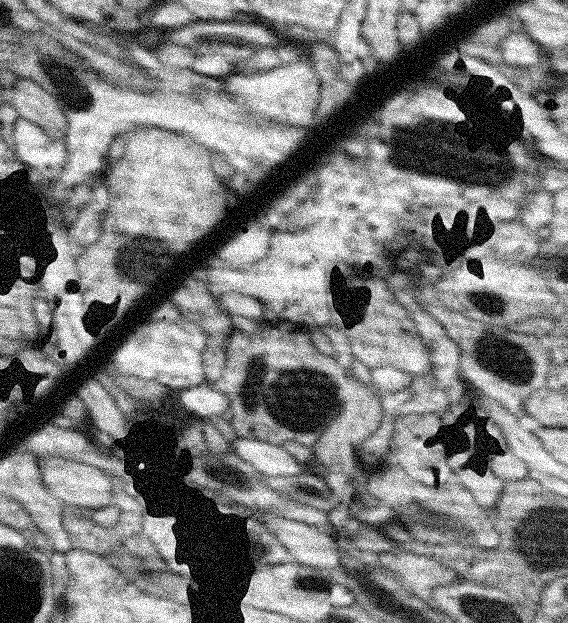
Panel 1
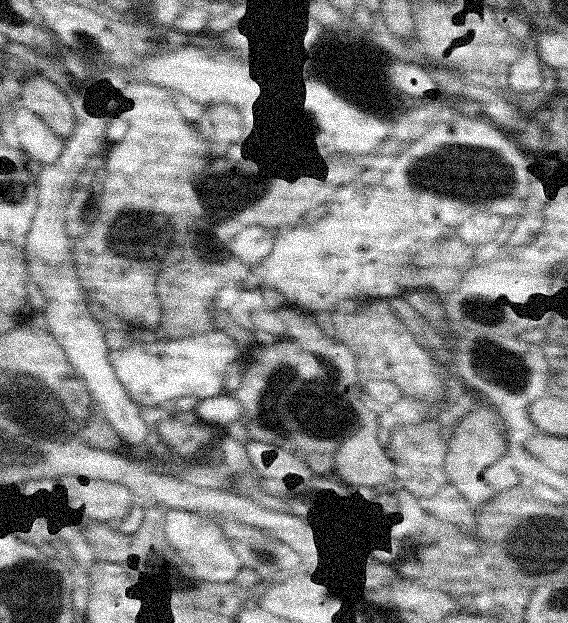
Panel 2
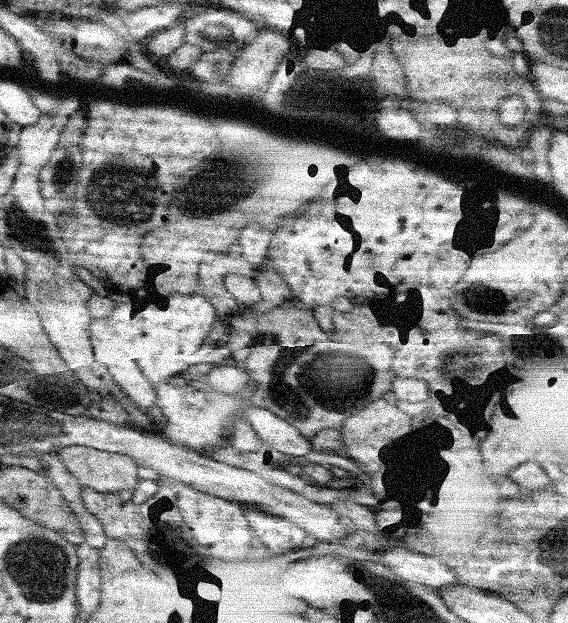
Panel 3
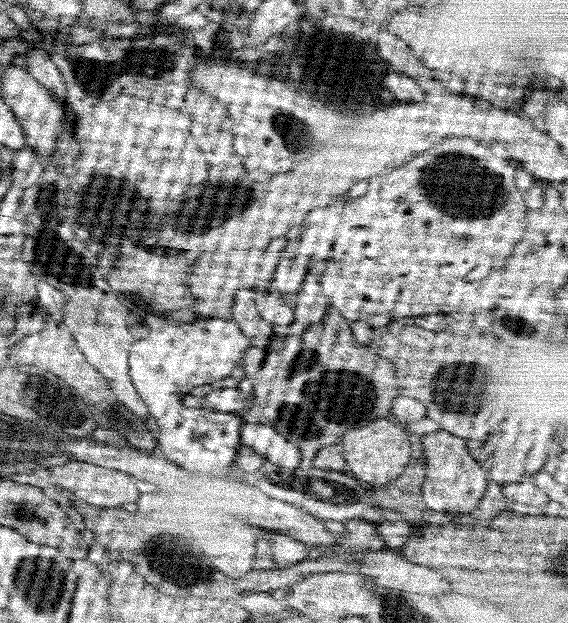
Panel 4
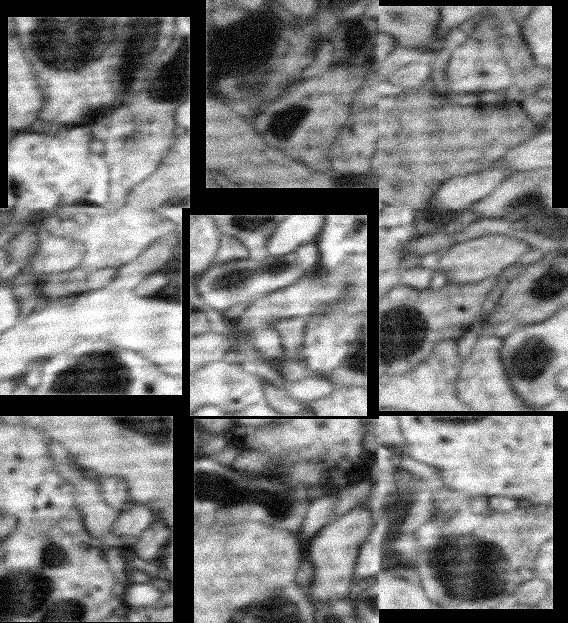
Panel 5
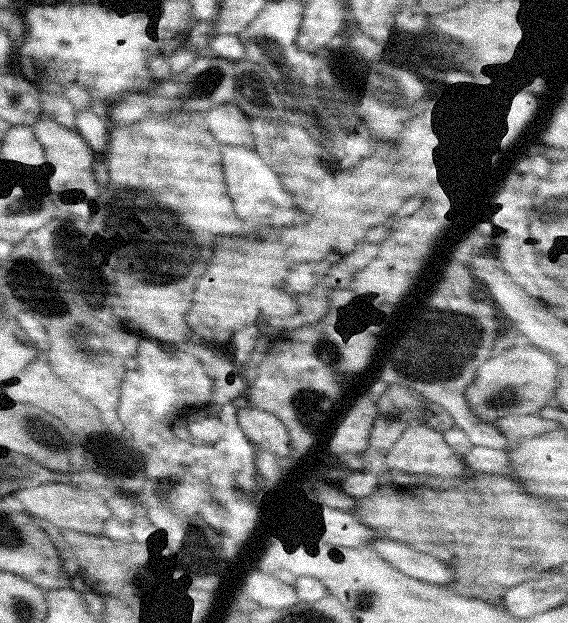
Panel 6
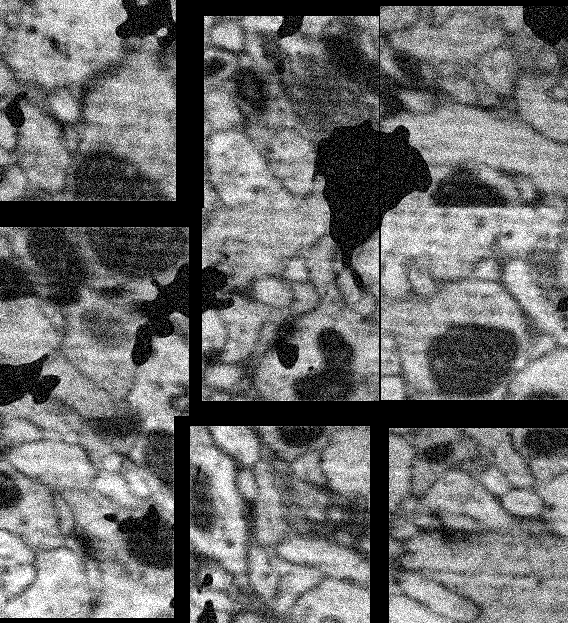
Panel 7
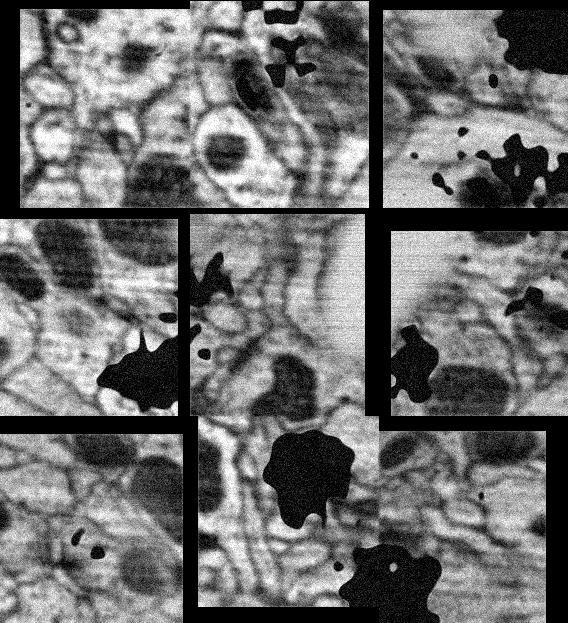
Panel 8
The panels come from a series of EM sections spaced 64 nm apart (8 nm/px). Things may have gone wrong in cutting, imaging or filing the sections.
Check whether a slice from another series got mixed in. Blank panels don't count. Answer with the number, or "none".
none

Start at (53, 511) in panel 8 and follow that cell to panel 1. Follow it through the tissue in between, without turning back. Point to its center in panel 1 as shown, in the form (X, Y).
(81, 486)

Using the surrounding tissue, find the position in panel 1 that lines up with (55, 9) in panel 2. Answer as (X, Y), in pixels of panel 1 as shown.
(73, 45)

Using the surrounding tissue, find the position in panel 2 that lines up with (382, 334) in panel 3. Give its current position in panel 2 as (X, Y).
(384, 333)

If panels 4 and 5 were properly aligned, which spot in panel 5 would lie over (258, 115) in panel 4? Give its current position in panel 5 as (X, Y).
(322, 105)

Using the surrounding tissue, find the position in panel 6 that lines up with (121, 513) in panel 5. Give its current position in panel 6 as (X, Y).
(292, 294)

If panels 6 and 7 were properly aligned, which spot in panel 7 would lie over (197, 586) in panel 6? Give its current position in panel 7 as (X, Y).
(165, 581)

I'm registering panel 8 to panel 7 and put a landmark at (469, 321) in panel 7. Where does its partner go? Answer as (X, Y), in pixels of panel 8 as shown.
(460, 363)

